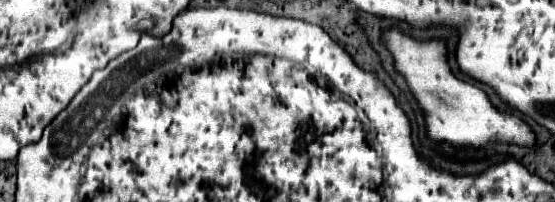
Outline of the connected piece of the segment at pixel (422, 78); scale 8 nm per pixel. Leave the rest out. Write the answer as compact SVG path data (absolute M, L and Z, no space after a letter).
M389 29L385 33L385 45L395 57L395 67L407 79L415 99L427 117L427 133L431 139L449 141L453 145L475 145L483 147L489 141L507 141L517 145L533 145L535 135L531 129L517 117L503 115L497 111L483 89L455 79L447 65L445 43L443 41L415 41L403 35L399 29Z

